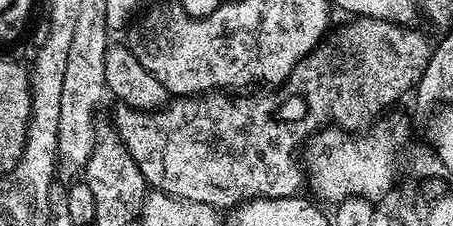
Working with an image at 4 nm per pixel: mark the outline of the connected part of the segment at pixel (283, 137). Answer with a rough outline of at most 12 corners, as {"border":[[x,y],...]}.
{"border":[[353,17],[274,99],[118,102],[152,190],[232,209],[303,187],[298,152],[416,88],[434,44]]}

